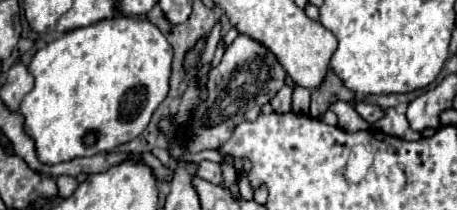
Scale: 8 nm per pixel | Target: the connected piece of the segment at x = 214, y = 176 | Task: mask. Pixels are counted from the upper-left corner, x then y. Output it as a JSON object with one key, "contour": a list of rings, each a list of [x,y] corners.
{"contour":[[[201,161],[197,167],[197,177],[209,181],[209,183],[223,183],[223,169],[219,163],[211,163],[211,161]]]}

